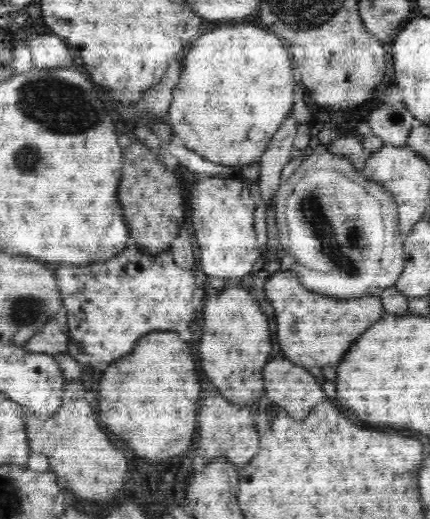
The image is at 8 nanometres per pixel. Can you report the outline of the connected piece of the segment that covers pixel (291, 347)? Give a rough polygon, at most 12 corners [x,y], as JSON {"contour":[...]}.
{"contour":[[292,271],[272,275],[284,355],[338,365],[384,313],[378,297],[322,297]]}

